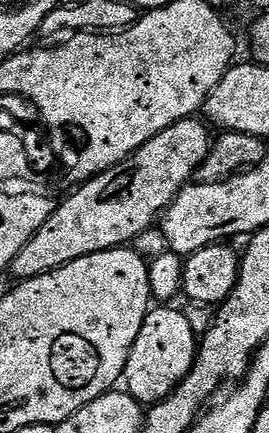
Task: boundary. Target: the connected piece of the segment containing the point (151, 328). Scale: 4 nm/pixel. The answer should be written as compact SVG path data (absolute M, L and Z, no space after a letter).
M174 305L155 306L144 317L144 325L140 325L136 341L132 341L126 362L125 390L143 405L153 405L167 399L194 368L199 342L199 336L194 336L194 327L184 312L177 311Z

